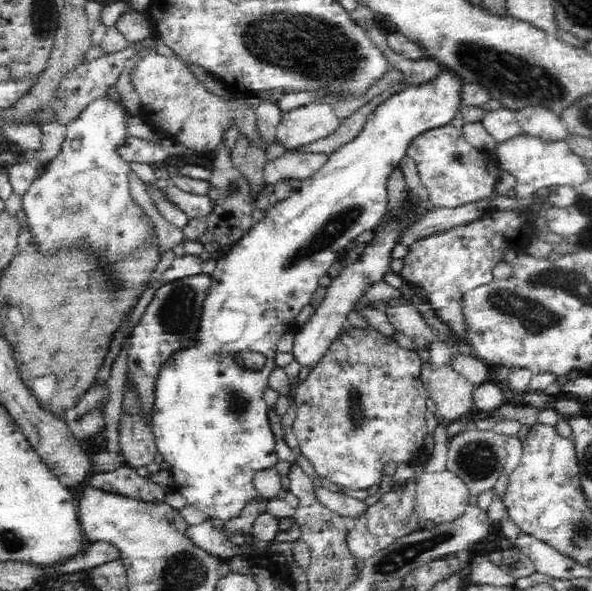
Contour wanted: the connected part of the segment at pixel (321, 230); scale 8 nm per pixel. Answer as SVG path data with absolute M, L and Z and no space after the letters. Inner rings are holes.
M441 70L437 78L419 86L410 86L408 90L388 98L385 102L377 105L377 108L374 108L374 111L367 117L361 132L358 132L357 136L353 137L353 140L341 145L331 154L328 154L325 164L317 172L314 172L313 176L303 179L301 186L297 190L291 191L285 200L277 201L274 205L271 205L263 220L258 224L254 224L250 231L245 233L245 236L242 236L232 245L231 250L223 258L217 260L215 270L210 275L213 279L211 288L209 288L207 298L203 304L199 331L188 341L188 343L191 342L191 348L183 348L179 354L173 355L173 358L161 368L161 374L159 374L159 380L157 380L157 386L155 386L155 404L153 404L153 416L151 416L151 429L155 436L156 448L163 455L163 461L169 463L169 472L171 472L170 476L172 476L173 480L173 490L183 496L183 500L187 502L187 505L201 510L203 514L208 516L208 519L223 520L223 523L229 522L229 520L237 520L243 514L243 508L251 500L255 500L255 498L259 498L260 496L258 489L253 485L255 472L267 470L267 468L275 469L275 466L279 464L279 456L277 456L277 450L275 450L277 442L275 442L275 434L271 430L271 424L269 424L269 417L267 416L269 408L263 399L263 392L265 392L265 388L268 386L268 378L273 369L277 367L277 364L275 364L277 342L281 340L281 336L285 336L286 332L294 329L295 316L301 312L301 308L305 304L310 304L311 298L315 294L315 289L319 287L319 278L327 275L329 267L333 262L343 258L345 248L349 246L349 242L357 238L362 232L372 231L375 226L382 222L382 218L385 216L388 208L389 189L387 188L387 184L390 172L393 172L393 169L399 166L399 161L406 155L409 144L413 142L416 136L433 130L433 128L445 126L445 124L449 123L457 115L459 106L461 105L461 88L463 88L463 83L452 72ZM237 351L261 352L266 356L266 364L259 370L239 367L230 360L230 357L228 358L229 353Z

